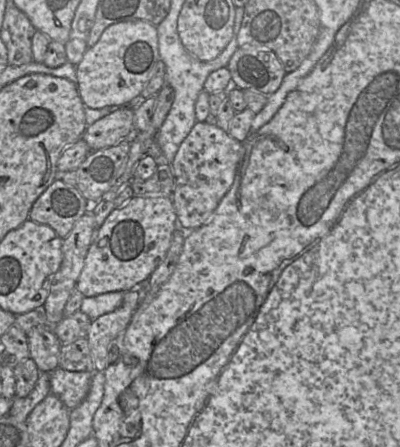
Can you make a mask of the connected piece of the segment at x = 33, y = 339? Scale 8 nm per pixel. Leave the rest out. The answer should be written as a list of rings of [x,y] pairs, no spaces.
[[[37,326],[28,333],[30,358],[42,372],[50,372],[58,367],[59,352],[62,343],[47,327]]]

